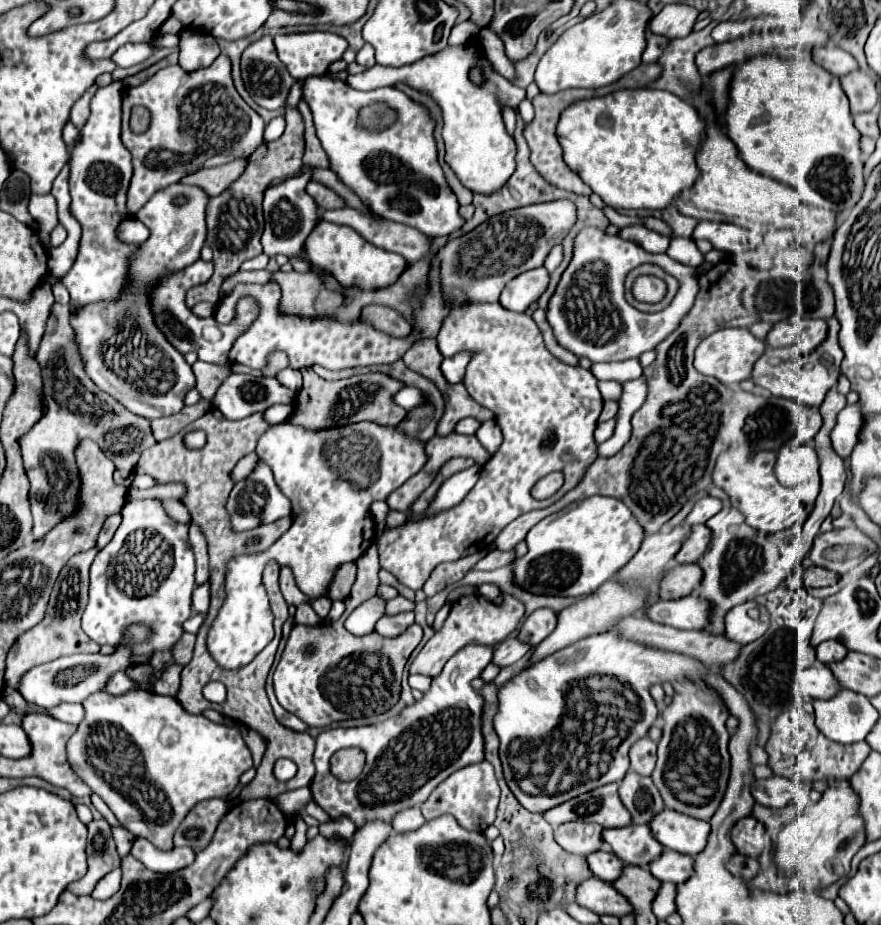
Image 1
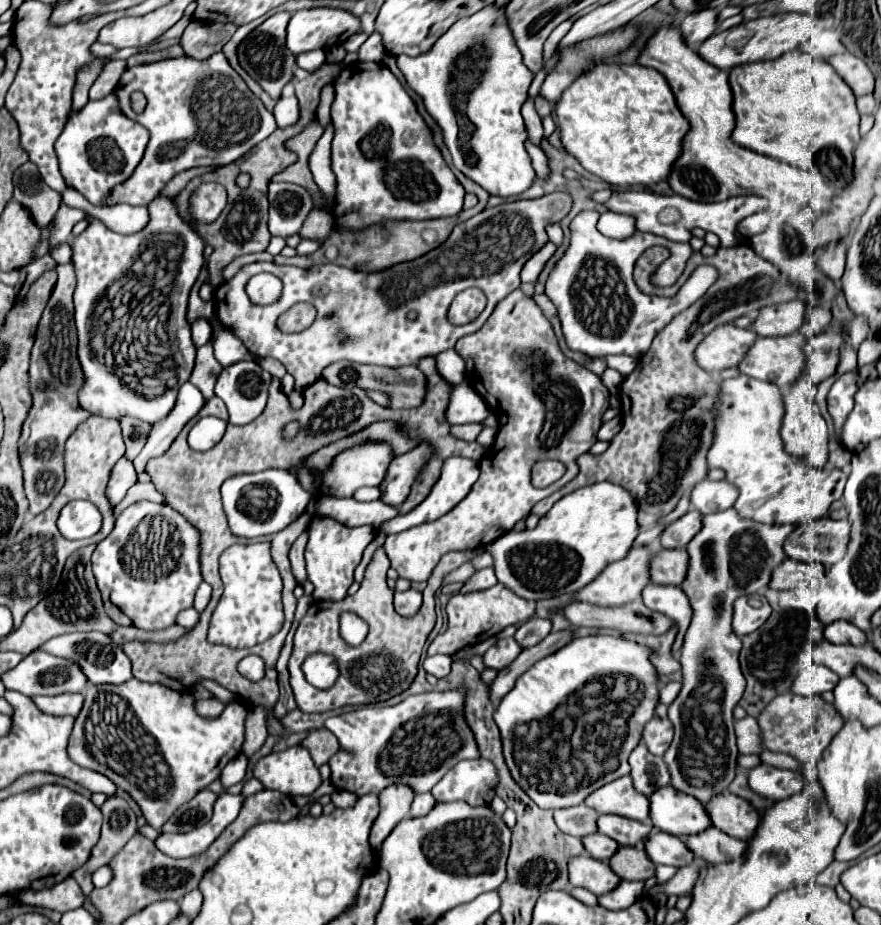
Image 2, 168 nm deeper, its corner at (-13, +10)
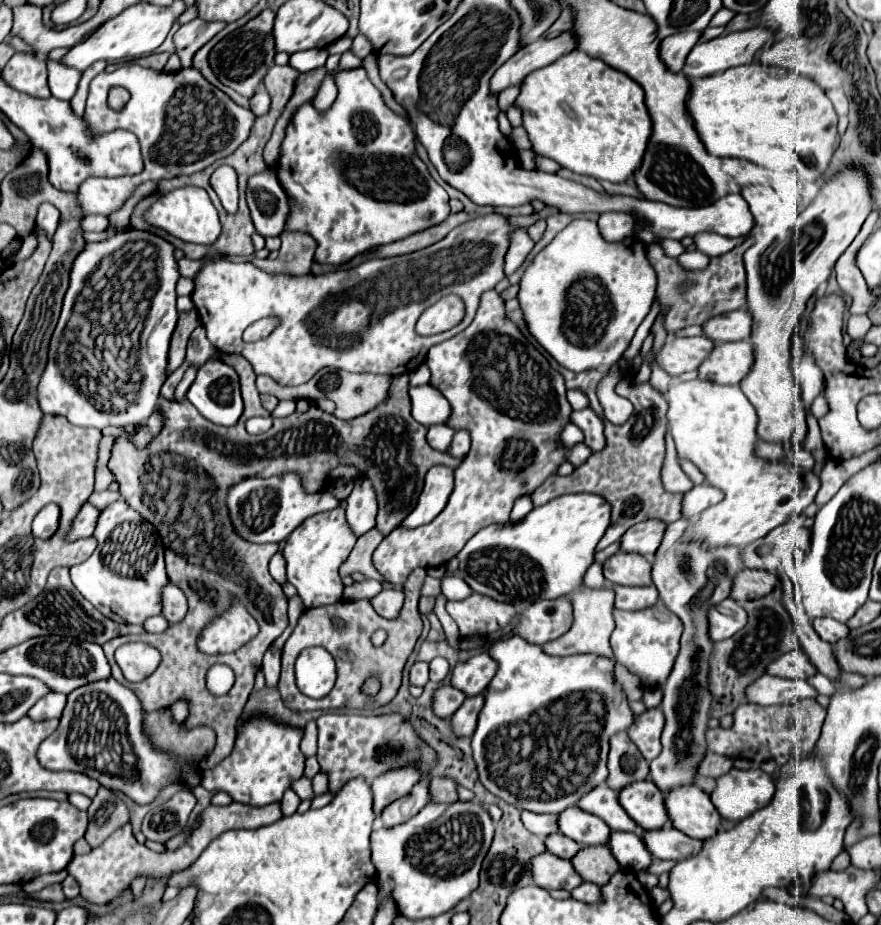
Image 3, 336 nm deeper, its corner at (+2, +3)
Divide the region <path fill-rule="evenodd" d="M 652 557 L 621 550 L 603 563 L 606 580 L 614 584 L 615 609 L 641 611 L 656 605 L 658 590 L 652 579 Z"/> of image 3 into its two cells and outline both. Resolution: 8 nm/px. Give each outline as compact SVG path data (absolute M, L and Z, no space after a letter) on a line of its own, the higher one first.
M621 550L603 563L606 580L614 585L645 587L653 584L652 557Z
M654 584L645 587L614 585L615 609L623 611L641 611L656 605L658 590Z

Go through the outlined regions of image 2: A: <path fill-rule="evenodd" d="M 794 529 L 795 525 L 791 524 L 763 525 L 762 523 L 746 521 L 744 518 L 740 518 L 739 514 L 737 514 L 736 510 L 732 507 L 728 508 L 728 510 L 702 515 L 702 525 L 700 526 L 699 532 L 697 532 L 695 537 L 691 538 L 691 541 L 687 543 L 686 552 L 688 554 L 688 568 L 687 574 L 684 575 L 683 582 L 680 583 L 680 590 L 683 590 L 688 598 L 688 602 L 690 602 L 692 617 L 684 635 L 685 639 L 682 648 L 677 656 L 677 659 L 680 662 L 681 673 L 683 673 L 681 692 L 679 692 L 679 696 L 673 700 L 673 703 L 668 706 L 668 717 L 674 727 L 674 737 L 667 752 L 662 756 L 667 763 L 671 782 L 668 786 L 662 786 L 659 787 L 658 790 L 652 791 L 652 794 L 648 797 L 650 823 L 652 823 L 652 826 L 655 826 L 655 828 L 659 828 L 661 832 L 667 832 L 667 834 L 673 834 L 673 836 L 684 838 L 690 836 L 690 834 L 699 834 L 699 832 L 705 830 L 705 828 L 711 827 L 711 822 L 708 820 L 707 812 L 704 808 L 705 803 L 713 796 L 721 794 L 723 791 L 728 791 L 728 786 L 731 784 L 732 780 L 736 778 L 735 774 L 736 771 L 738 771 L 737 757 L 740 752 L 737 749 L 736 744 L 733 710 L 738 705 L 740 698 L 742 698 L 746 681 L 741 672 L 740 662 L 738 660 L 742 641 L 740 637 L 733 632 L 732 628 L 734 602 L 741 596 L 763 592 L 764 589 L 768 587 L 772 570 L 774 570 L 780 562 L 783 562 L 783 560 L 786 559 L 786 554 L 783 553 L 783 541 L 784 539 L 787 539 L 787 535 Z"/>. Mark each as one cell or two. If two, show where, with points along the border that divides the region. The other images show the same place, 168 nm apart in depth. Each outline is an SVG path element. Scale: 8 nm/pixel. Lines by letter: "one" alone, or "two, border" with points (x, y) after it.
A: two, border (670, 782), (679, 791), (695, 797), (704, 804)

